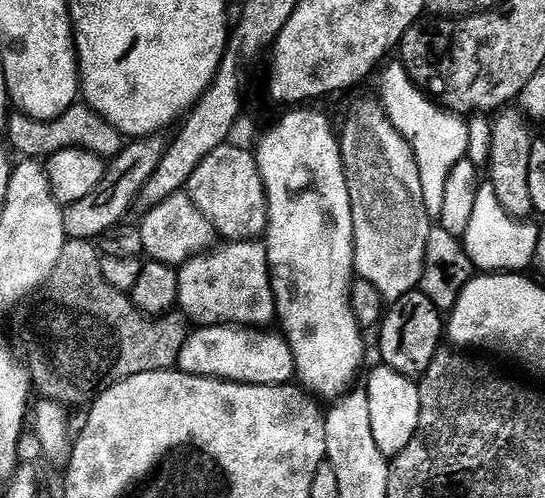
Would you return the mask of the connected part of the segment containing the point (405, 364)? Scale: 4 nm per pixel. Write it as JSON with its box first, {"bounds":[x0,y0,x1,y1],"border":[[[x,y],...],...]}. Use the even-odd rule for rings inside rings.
{"bounds":[377,290,445,380],"border":[[[422,290],[408,292],[388,307],[377,334],[379,334],[379,352],[382,358],[380,361],[409,379],[419,380],[424,377],[442,347],[445,318],[443,312]]]}

